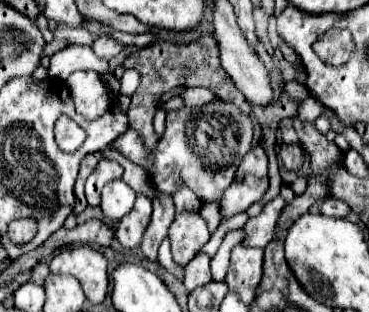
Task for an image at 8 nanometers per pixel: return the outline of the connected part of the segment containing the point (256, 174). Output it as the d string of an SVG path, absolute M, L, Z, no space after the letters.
M255 145L243 159L235 173L235 181L223 191L221 199L221 219L227 221L233 215L249 209L255 201L259 201L269 189L267 177L267 155Z

